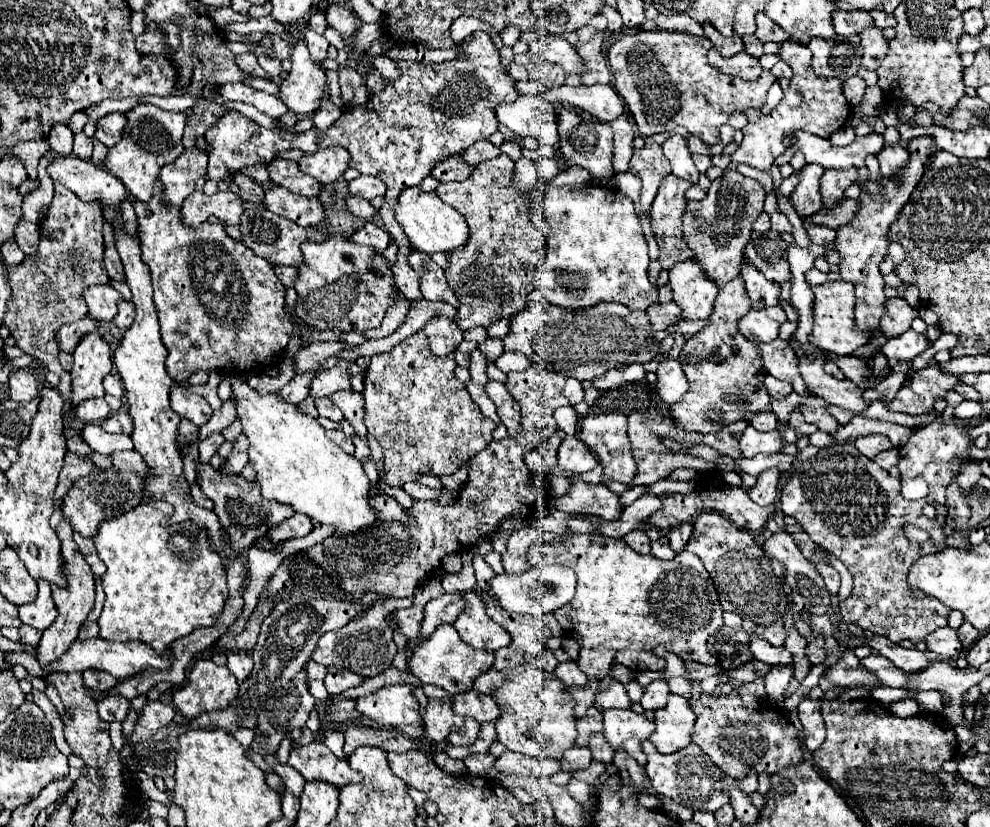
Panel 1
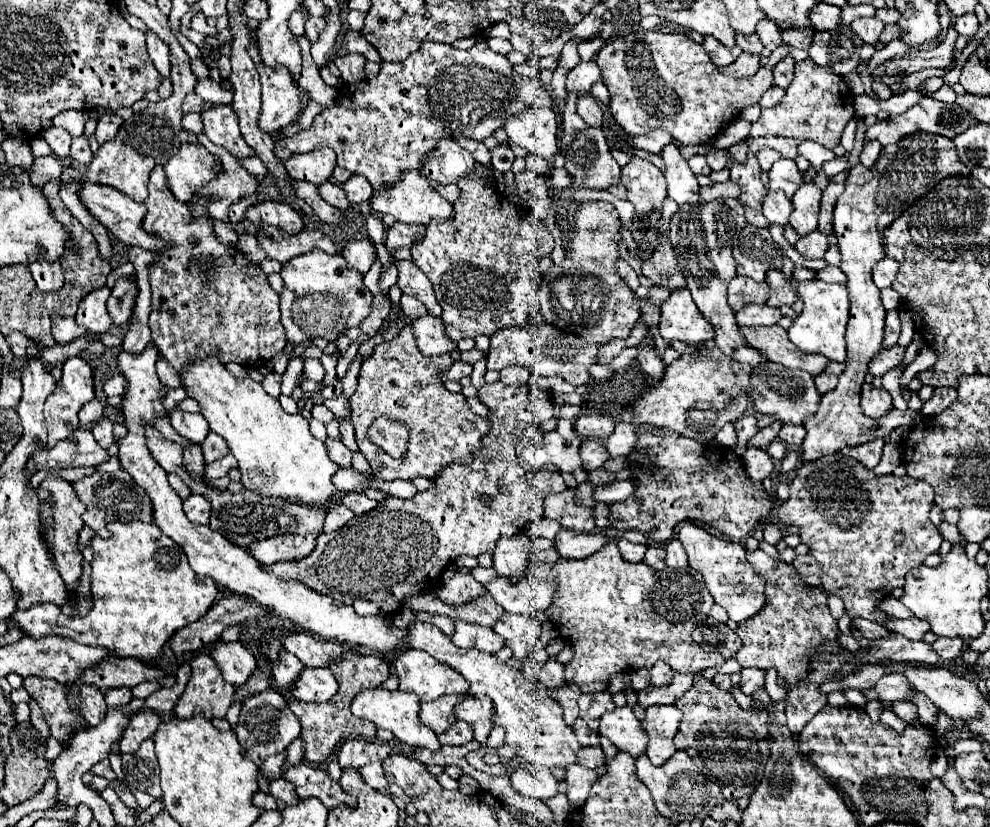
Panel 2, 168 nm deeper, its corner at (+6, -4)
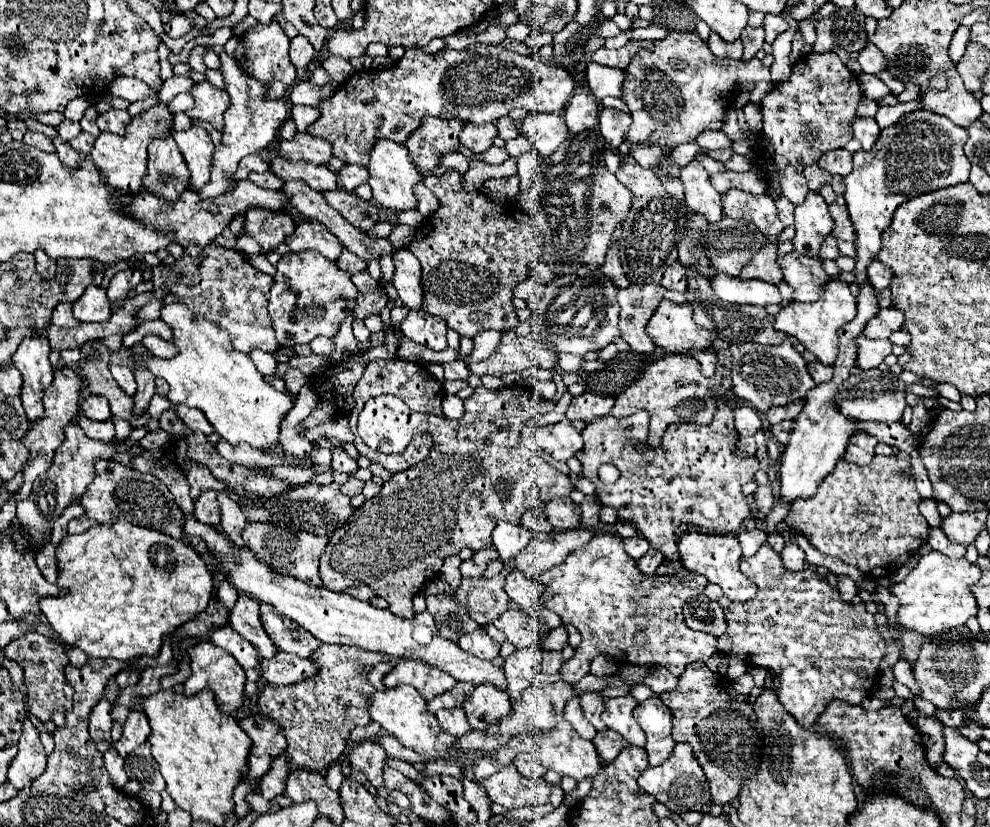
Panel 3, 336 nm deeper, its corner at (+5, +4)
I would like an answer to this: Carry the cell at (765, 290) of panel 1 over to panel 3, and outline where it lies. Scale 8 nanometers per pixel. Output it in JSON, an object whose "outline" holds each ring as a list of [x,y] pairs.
{"outline":[[[797,252],[778,258],[779,266],[783,270],[785,282],[793,286],[795,298],[801,302],[815,302],[823,284],[829,282],[827,272],[823,270],[821,258],[799,256]]]}

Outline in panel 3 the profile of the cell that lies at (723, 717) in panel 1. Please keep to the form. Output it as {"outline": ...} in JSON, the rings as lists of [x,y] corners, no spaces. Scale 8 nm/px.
{"outline":[[[705,662],[689,664],[679,676],[677,688],[659,694],[659,698],[671,708],[673,738],[693,746],[693,754],[707,776],[713,804],[725,806],[735,800],[741,780],[753,776],[761,762],[763,732],[751,710],[751,702],[733,690],[729,678],[711,672]]]}

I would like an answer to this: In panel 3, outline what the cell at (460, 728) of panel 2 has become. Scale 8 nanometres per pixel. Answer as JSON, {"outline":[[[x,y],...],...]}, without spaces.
{"outline":[[[463,708],[439,710],[435,716],[437,716],[441,728],[443,728],[445,732],[451,732],[451,734],[457,736],[457,738],[471,732],[471,726],[469,726],[469,722],[467,722],[467,716],[465,716]]]}

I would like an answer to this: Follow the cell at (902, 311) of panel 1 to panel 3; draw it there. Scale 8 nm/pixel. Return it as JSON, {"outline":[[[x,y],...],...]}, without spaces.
{"outline":[[[885,308],[881,312],[877,312],[875,318],[869,320],[867,328],[863,330],[863,334],[871,340],[879,340],[879,338],[889,338],[895,330],[899,330],[899,326],[903,324],[905,316],[901,310],[895,308]]]}

